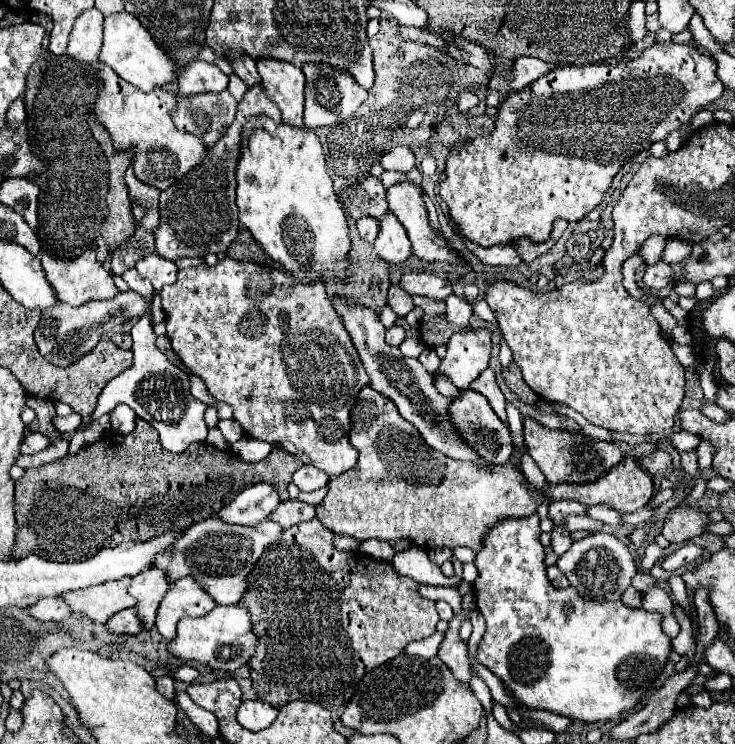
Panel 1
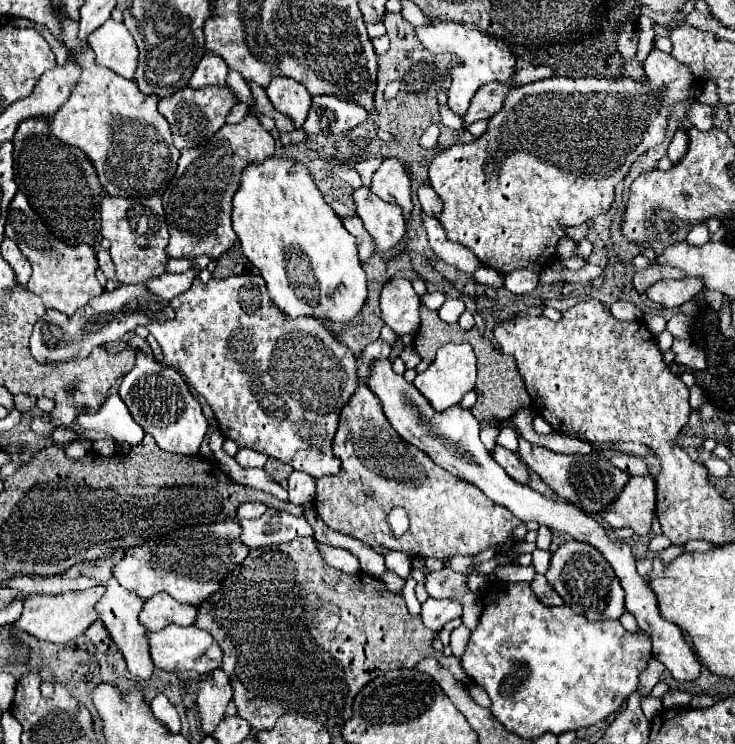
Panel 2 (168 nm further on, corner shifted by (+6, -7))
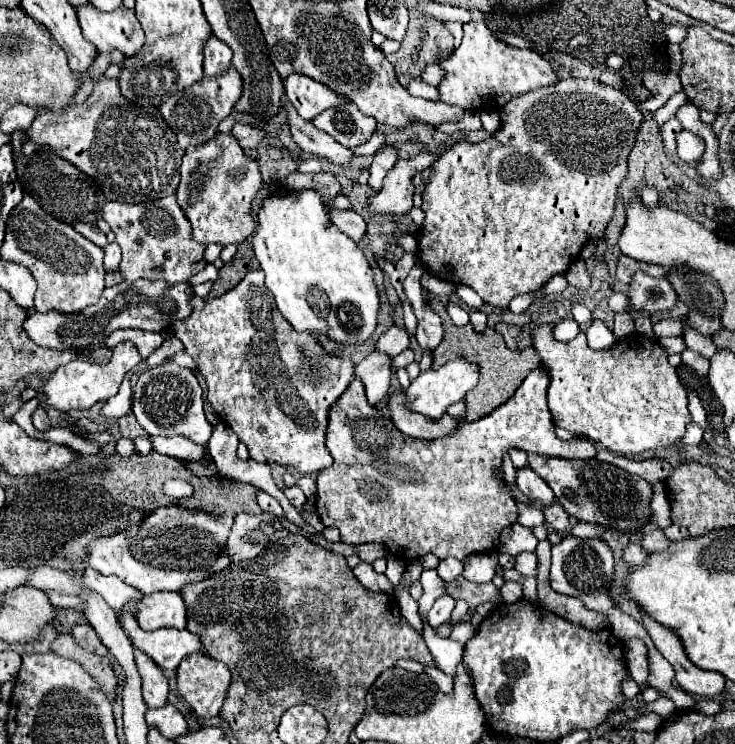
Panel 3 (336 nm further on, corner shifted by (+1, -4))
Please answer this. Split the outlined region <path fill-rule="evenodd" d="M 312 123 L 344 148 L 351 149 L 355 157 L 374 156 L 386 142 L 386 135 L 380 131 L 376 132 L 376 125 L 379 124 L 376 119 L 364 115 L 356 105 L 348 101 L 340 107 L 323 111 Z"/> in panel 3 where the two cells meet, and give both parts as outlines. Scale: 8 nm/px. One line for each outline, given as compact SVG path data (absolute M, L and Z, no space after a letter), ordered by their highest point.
M348 101L340 107L323 111L312 123L348 149L365 144L379 124L376 119L364 115L356 105Z
M375 131L370 139L362 145L358 145L354 149L351 149L352 155L357 156L374 156L375 152L385 143L386 135L380 131Z

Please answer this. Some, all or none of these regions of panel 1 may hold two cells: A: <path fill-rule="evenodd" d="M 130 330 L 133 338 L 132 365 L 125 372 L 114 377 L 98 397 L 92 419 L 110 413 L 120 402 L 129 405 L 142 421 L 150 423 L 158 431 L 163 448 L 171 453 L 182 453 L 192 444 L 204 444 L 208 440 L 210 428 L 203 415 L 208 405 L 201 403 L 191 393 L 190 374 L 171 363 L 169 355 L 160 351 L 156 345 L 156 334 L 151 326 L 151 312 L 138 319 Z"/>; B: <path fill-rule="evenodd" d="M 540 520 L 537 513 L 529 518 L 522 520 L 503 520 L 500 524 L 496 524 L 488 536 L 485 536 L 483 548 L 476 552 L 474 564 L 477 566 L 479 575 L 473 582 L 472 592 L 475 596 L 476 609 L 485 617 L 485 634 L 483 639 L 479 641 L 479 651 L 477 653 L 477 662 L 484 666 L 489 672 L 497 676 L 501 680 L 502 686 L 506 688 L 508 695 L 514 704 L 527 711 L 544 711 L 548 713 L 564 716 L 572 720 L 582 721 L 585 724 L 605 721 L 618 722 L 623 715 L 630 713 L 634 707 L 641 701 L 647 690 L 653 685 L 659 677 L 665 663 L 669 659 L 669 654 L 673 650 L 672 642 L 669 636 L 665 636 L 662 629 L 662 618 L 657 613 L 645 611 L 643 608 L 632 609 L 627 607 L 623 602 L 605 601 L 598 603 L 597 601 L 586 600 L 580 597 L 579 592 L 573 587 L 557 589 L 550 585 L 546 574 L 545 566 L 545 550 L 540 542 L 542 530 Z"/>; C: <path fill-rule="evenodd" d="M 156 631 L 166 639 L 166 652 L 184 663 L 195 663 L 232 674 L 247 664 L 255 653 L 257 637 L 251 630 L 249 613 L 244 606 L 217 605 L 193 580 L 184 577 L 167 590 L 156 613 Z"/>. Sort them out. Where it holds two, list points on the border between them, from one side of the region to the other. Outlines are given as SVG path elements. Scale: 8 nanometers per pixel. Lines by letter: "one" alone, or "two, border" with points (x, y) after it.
A: one
B: one
C: two, border (217, 605), (201, 616), (182, 617), (176, 623), (176, 630), (173, 635), (166, 640)

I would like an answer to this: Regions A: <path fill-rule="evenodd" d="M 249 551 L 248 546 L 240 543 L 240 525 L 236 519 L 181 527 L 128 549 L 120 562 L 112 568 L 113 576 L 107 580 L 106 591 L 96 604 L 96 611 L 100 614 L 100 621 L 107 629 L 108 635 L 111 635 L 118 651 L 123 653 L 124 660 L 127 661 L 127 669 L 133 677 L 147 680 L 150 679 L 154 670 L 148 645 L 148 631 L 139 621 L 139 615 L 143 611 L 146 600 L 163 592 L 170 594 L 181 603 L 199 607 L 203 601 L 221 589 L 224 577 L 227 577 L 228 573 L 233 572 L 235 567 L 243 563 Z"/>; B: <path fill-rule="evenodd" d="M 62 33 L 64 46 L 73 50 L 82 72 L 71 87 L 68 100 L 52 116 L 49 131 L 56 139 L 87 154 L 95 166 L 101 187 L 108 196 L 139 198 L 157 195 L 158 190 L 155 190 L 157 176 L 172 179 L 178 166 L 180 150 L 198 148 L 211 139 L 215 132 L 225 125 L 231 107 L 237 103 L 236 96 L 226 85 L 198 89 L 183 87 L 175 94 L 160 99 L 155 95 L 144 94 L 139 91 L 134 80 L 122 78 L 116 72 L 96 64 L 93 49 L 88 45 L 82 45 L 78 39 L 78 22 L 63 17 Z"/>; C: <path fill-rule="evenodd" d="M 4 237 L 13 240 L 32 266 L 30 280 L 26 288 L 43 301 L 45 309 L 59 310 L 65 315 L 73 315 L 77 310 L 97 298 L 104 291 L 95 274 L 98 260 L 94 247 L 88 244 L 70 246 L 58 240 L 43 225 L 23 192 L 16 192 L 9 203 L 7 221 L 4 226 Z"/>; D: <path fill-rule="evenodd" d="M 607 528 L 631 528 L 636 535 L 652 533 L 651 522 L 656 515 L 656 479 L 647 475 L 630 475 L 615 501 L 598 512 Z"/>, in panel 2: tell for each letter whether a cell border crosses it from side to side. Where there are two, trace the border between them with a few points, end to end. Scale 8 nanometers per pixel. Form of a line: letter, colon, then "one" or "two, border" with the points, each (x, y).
A: two, border (113, 575), (125, 587), (145, 600)
B: two, border (159, 99), (157, 110), (167, 120), (173, 143), (179, 150)
C: one
D: one

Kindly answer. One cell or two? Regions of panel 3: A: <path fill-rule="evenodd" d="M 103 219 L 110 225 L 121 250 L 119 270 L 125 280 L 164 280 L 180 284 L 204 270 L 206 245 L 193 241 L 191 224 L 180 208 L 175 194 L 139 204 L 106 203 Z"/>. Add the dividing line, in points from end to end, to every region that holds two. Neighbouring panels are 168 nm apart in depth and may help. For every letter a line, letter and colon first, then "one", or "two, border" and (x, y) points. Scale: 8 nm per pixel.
A: one

